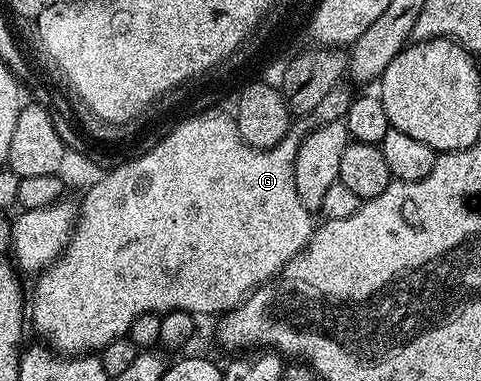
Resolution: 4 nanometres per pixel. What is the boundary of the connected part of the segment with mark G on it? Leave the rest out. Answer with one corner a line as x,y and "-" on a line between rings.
341,82
337,84
333,89
329,89
328,95
326,95
323,100
317,104
317,109
313,109
313,113
309,118
303,117
298,121
292,122
290,131
287,132
287,136
278,143
273,145
269,149
264,151
258,151
256,147
250,147
241,136
239,136
239,127
235,124
234,118
230,114
222,115
221,112
217,111
218,109
208,110
206,113
193,114
190,117
184,118
182,121
176,122
174,126
170,128
170,131
166,136
164,136
155,147
149,149
148,152
144,153
141,156
138,156
135,159
128,159
126,161
120,162
118,165
112,166
109,172
106,172
101,179
92,182
90,186
86,189
87,196
84,197
83,203
79,207
79,218
75,220
75,231
71,234
71,239
67,243
66,249
59,254
59,258
47,268
46,271
42,272
38,276
39,279
35,283
35,296
30,296
29,299
29,323
35,326
35,331
40,335
40,340
46,341
56,352
59,353
99,353
102,352
105,345
109,345
109,341
114,339
124,338
130,332
133,321
137,321
137,317
141,317
145,313
150,311
156,313
162,313
164,311
188,311
191,315
196,317
202,317
202,315
215,315
214,317
222,316
224,313
231,311
234,307
238,307
256,287
263,286
264,283
270,283
276,275
279,274
279,271
285,264
287,264
293,257
297,257
301,254
307,247
307,242
311,240
311,232
313,230
313,219
312,212
305,209
305,205
301,205
301,197
297,197
297,181
295,180
295,162
297,161
297,149
301,145
301,141
306,135
311,132
312,127
319,127
323,123
337,123
343,120
346,120
347,110
351,104
353,98
353,91
350,91
347,88
348,84
346,82

